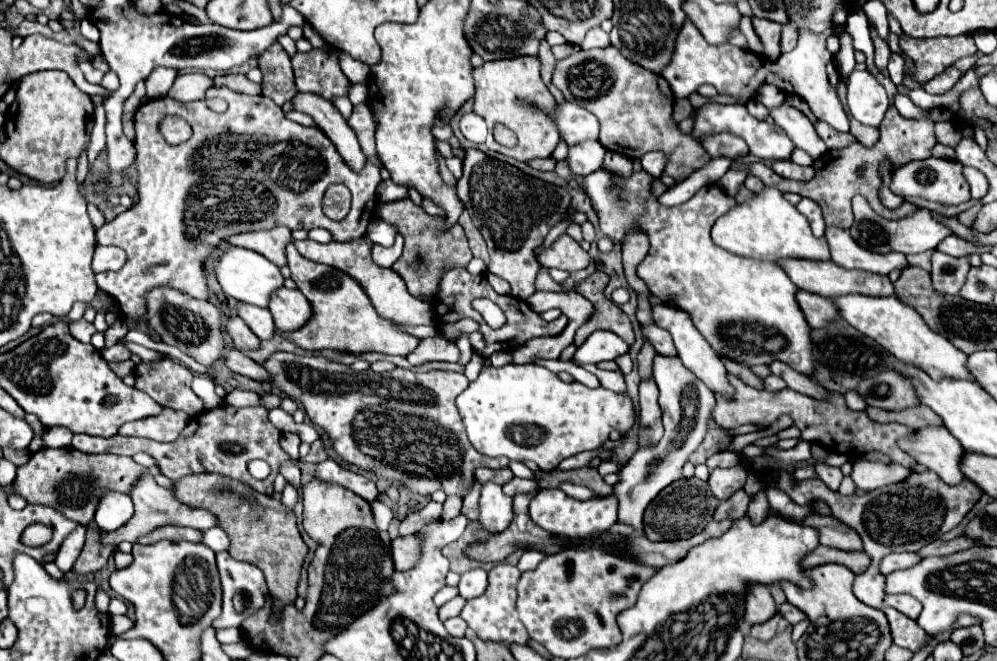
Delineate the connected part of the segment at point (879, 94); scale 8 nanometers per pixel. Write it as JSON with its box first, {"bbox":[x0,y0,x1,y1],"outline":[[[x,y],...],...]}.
{"bbox":[847,70,889,126],"outline":[[[853,70],[847,78],[847,106],[859,122],[879,126],[889,108],[889,98],[869,70]]]}

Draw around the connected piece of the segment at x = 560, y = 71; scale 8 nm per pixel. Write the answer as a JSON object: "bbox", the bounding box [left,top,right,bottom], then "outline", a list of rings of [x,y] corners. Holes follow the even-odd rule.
{"bbox":[553,46,711,180],"outline":[[[607,46],[599,50],[581,50],[565,60],[559,60],[553,72],[553,84],[561,90],[565,100],[583,106],[597,116],[601,124],[599,142],[617,154],[627,158],[641,158],[651,150],[667,154],[665,174],[675,180],[687,178],[691,172],[705,166],[711,158],[705,148],[693,140],[691,134],[683,134],[673,120],[675,94],[667,80],[659,74],[639,68],[639,64],[623,58],[617,48]],[[603,86],[607,86],[603,90]]]}

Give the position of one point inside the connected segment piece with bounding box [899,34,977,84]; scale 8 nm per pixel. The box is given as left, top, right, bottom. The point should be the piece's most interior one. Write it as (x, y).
(931, 56)

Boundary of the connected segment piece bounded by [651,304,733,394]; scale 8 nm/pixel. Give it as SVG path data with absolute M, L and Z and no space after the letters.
M657 304L651 308L653 312L653 320L657 326L665 328L671 336L673 336L673 342L675 342L675 348L677 348L677 356L681 358L681 362L713 392L725 392L725 394L731 394L733 388L731 384L727 382L727 370L723 366L723 362L719 360L719 356L713 352L713 348L707 344L707 340L703 340L703 336L697 332L697 328L693 326L691 318L687 312L683 312L681 308L675 308L675 306L669 306L669 304Z

